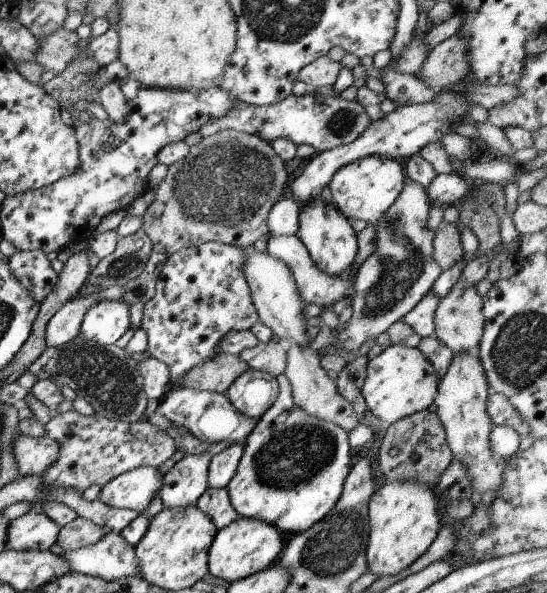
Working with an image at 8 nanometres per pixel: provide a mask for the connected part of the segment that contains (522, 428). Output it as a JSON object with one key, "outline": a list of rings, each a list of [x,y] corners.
{"outline":[[[500,391],[490,392],[487,396],[486,410],[492,425],[505,424],[511,426],[517,434],[529,434],[529,425],[519,418],[516,409]]]}

